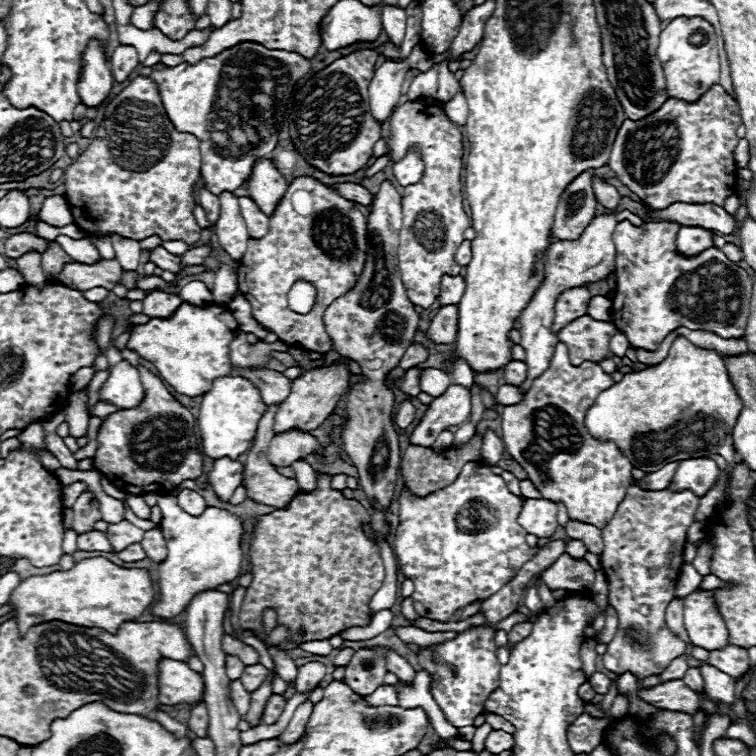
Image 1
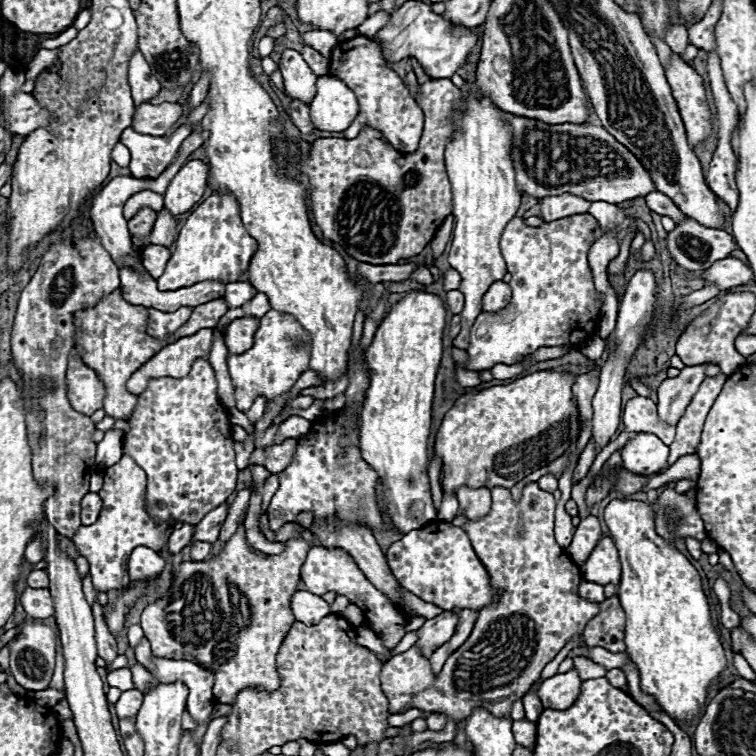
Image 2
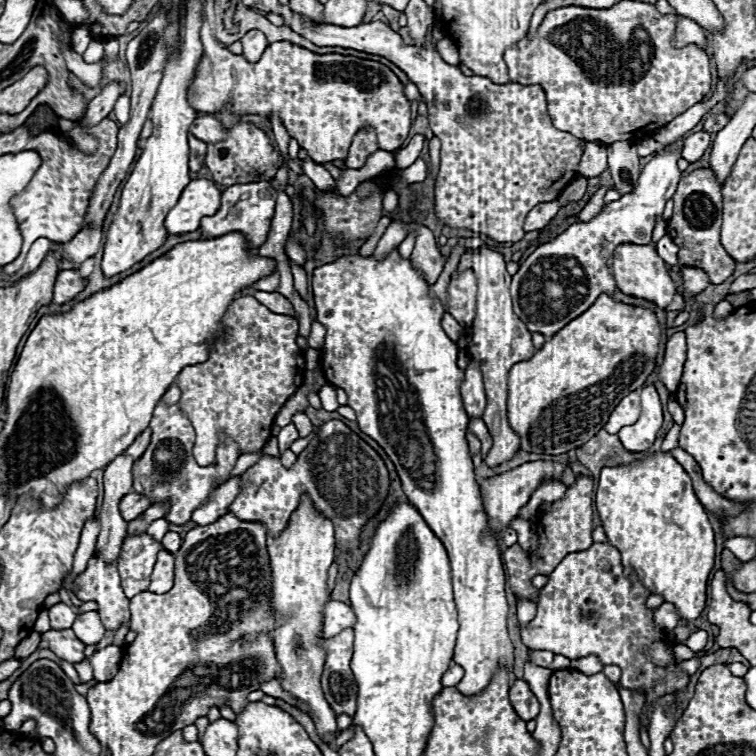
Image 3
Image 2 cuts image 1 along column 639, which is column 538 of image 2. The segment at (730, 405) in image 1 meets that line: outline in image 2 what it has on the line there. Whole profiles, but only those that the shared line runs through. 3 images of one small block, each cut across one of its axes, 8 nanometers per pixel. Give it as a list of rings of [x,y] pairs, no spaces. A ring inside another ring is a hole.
[[[540,370],[528,374],[512,384],[492,386],[476,394],[464,394],[456,400],[452,410],[444,416],[444,422],[436,434],[434,452],[440,458],[444,478],[442,488],[446,494],[456,494],[462,486],[468,488],[512,488],[530,472],[550,464],[562,456],[572,444],[576,444],[582,418],[572,400],[574,374]]]

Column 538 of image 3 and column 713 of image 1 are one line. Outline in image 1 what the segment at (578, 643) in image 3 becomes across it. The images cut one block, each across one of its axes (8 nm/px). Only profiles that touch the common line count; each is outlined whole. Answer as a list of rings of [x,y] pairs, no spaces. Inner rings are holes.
[[[698,588],[684,598],[684,626],[696,646],[720,650],[728,644],[730,632],[712,590]]]

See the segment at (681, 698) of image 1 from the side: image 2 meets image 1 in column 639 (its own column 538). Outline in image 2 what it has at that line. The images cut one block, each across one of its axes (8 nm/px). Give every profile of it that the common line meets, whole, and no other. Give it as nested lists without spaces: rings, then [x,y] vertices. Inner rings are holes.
[[[572,668],[566,674],[556,674],[552,678],[542,680],[538,688],[538,696],[544,704],[544,708],[570,708],[580,692],[582,692],[582,678],[576,668]]]

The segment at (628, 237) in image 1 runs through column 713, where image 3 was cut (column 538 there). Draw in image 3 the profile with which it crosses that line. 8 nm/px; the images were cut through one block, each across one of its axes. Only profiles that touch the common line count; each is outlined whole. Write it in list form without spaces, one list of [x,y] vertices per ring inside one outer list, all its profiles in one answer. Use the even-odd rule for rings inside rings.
[[[662,150],[644,166],[636,188],[622,198],[604,204],[600,214],[588,222],[576,222],[564,230],[556,240],[540,244],[512,276],[512,304],[516,316],[526,324],[530,332],[554,336],[570,320],[584,314],[596,296],[614,296],[618,290],[612,276],[612,252],[620,244],[648,244],[656,220],[664,212],[666,200],[670,200],[680,182],[680,170],[676,162],[680,150]]]

